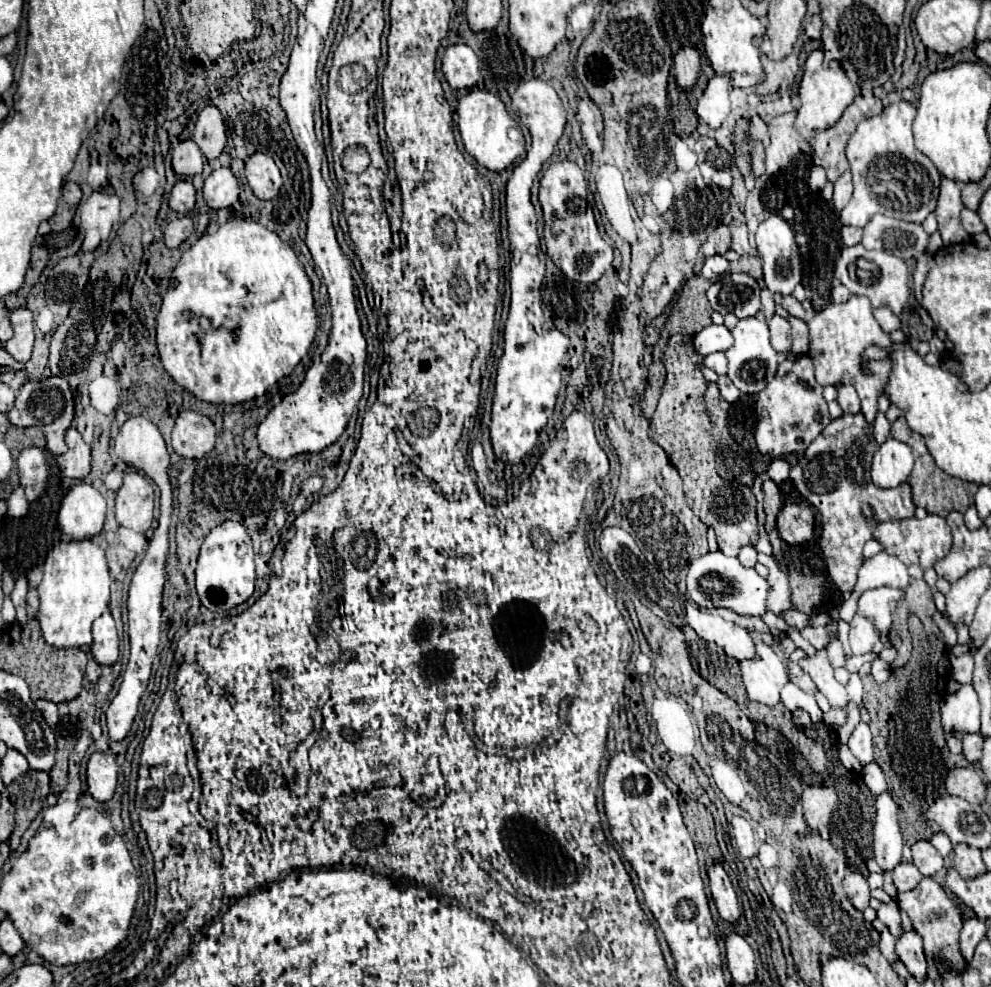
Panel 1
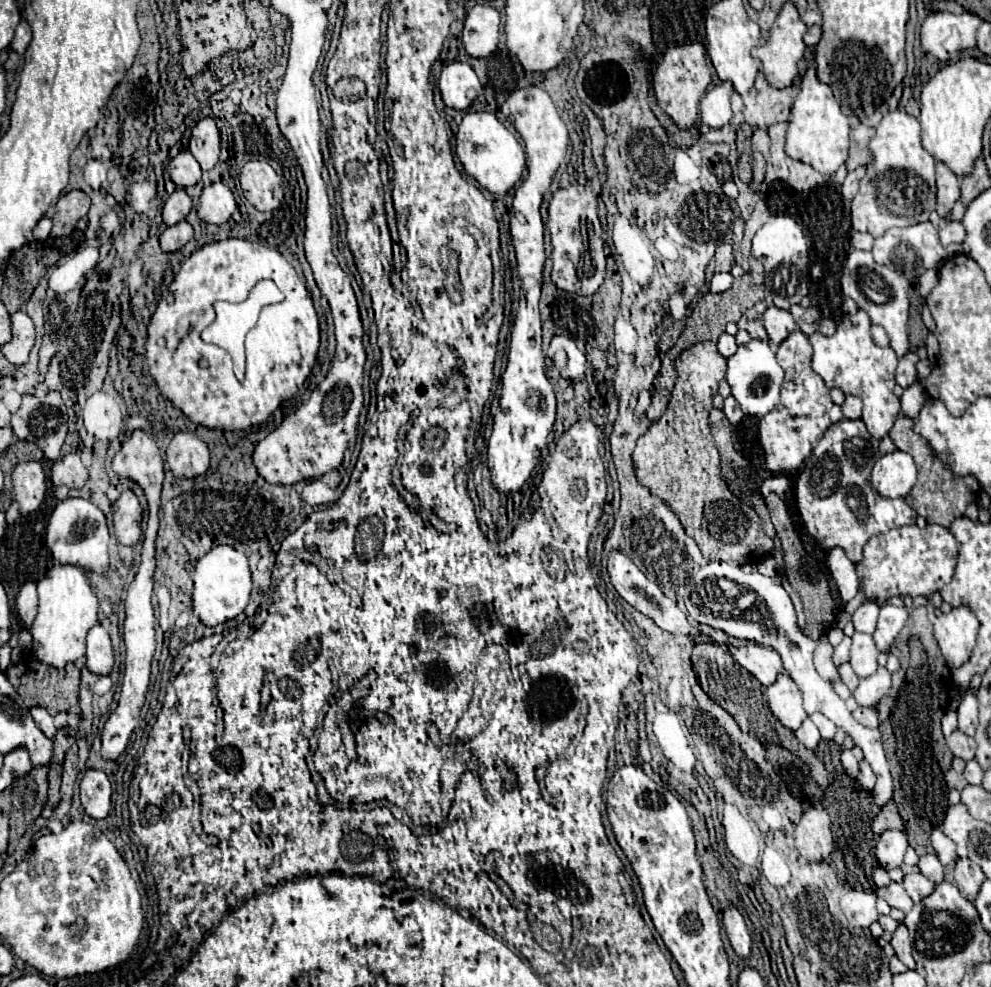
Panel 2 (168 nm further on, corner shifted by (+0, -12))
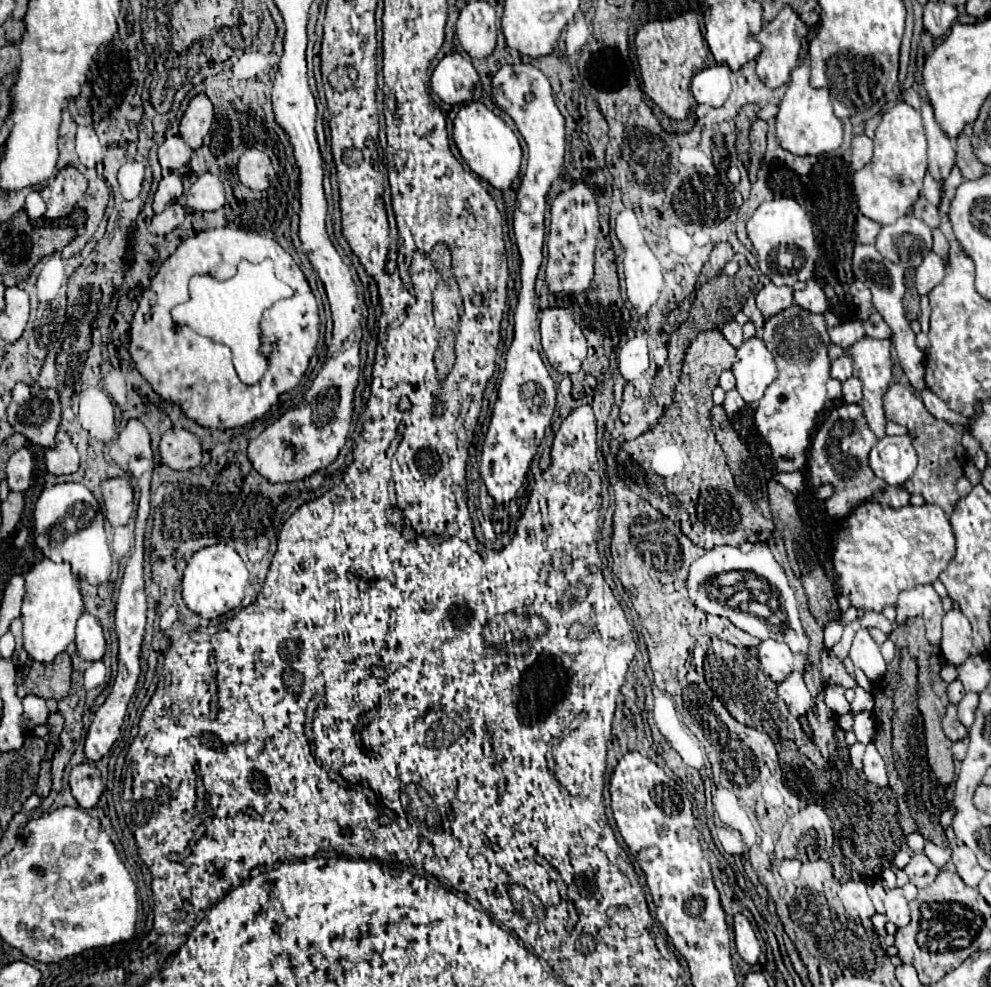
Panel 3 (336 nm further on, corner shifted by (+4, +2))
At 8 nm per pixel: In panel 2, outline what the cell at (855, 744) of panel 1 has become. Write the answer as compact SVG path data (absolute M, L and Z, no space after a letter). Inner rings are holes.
M865 758L859 762L859 776L857 776L857 780L859 780L859 784L861 784L865 790L873 790L873 786L875 786L875 774L873 774L873 770L871 770L871 766L867 764Z

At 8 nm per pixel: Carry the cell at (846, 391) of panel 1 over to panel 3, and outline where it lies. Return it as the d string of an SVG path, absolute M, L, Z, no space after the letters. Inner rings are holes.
M851 376L849 380L845 380L845 384L843 384L843 400L847 402L847 404L857 404L857 402L861 402L861 398L863 398L863 384L859 382L859 378L855 378L855 376Z

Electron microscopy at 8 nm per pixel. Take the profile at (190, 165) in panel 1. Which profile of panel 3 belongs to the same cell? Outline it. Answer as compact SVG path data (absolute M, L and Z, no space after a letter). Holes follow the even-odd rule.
M169 136L159 146L159 164L161 164L161 168L177 170L189 162L191 154L193 154L193 150L179 136Z

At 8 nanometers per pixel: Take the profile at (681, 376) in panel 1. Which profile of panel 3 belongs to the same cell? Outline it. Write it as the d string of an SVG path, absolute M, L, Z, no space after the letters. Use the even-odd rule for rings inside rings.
M719 330L701 332L685 354L673 404L663 412L655 428L625 442L617 456L621 480L663 516L673 520L695 546L705 550L719 544L741 546L743 542L765 542L775 528L773 520L767 520L747 494L735 486L725 454L711 428L711 392L721 372L729 370L733 362L735 348Z

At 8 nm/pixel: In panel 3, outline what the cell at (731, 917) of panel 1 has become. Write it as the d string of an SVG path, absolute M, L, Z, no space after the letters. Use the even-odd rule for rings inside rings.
M743 914L735 916L735 944L737 944L737 952L739 956L747 962L747 964L757 964L759 954L761 954L761 944L759 938L753 930L753 926L749 924L749 920Z

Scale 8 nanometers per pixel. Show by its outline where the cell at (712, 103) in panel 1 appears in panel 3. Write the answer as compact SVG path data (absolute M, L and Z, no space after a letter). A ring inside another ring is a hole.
M717 64L699 70L691 80L691 92L699 104L719 108L731 94L731 68Z

